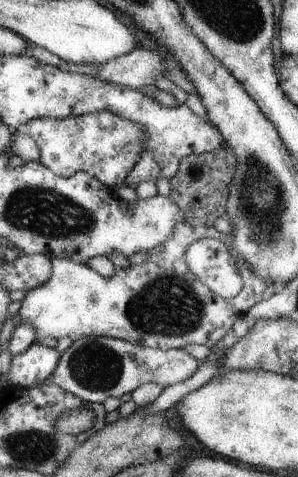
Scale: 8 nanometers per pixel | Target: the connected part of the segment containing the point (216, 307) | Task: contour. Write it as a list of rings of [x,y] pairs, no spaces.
[[[181,220],[174,225],[172,237],[160,245],[160,253],[152,253],[140,265],[116,266],[110,277],[102,277],[84,263],[51,257],[50,279],[22,299],[17,322],[32,325],[36,336],[46,335],[56,340],[65,336],[73,341],[80,337],[105,336],[158,350],[180,349],[186,345],[208,345],[210,349],[221,346],[238,317],[260,301],[268,300],[281,287],[260,281],[246,261],[235,257],[244,283],[242,290],[234,298],[215,295],[186,265],[186,249],[204,238],[222,241],[226,248],[233,250],[232,235],[219,233],[214,226],[192,226]]]

